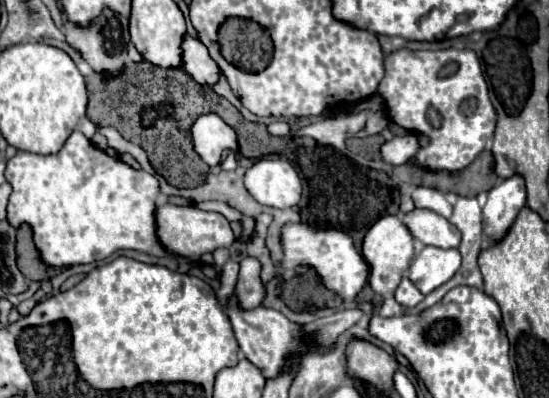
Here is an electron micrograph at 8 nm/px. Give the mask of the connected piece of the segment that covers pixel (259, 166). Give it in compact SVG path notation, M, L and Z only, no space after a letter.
M281 157L259 159L245 173L245 189L267 207L293 207L301 199L301 179Z

